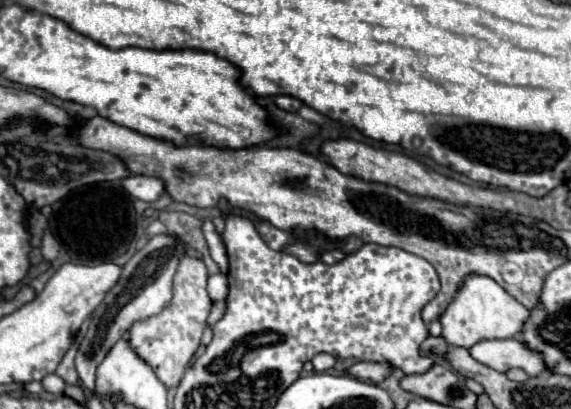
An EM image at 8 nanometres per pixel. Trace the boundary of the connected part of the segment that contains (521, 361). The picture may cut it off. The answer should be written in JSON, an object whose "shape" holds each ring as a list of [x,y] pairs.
{"shape":[[[520,339],[480,341],[480,343],[476,343],[476,347],[470,349],[470,355],[476,361],[484,363],[486,367],[492,367],[502,373],[506,373],[512,367],[524,369],[530,377],[538,377],[538,375],[550,371],[550,367],[544,361],[544,355],[536,349],[530,349]]]}

